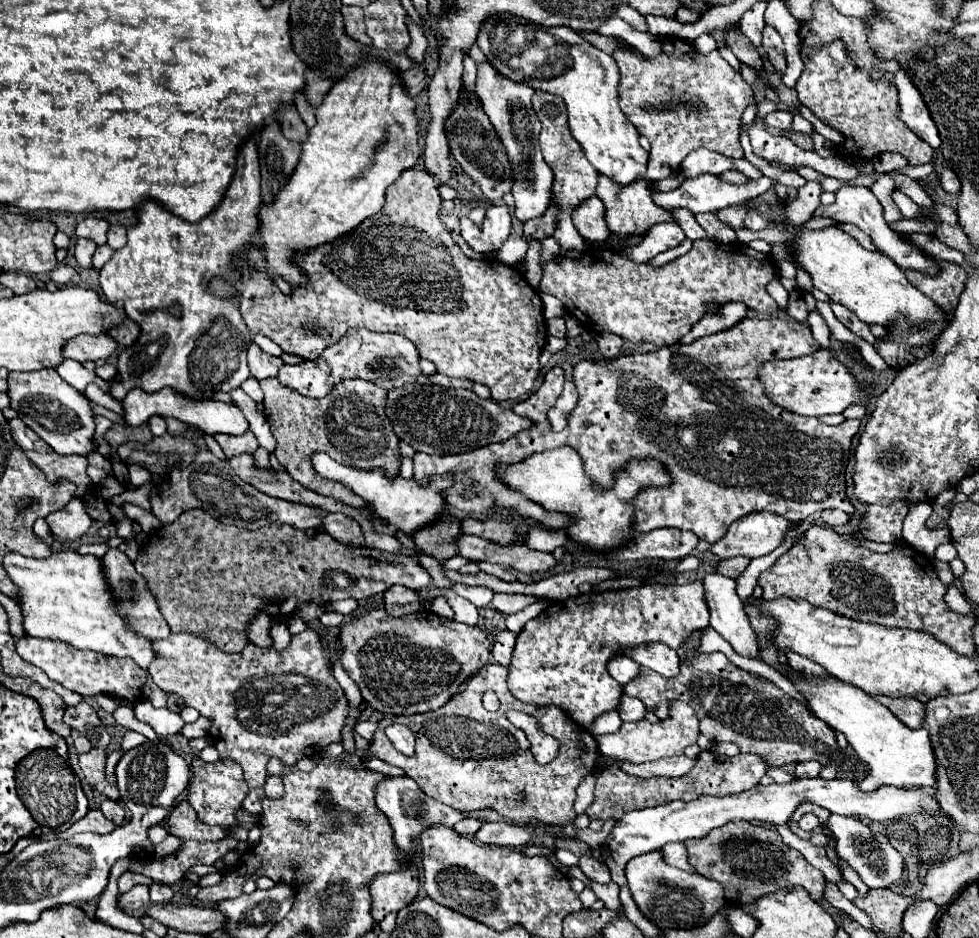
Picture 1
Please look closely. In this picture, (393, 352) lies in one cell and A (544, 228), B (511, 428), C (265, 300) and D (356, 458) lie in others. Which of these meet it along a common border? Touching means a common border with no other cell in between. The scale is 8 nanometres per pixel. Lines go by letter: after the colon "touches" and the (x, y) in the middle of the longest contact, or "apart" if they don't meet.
A: apart
B: touches (443, 386)
C: touches (368, 330)
D: touches (332, 388)

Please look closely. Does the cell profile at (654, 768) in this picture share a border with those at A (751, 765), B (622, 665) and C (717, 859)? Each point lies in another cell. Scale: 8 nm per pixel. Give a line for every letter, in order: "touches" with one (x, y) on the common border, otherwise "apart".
A: touches (654, 776)
B: apart
C: apart

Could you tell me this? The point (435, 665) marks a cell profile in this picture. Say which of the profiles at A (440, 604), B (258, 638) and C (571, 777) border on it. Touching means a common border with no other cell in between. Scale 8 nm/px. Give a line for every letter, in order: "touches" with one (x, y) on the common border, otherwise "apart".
A: touches (439, 616)
B: apart
C: touches (454, 694)

